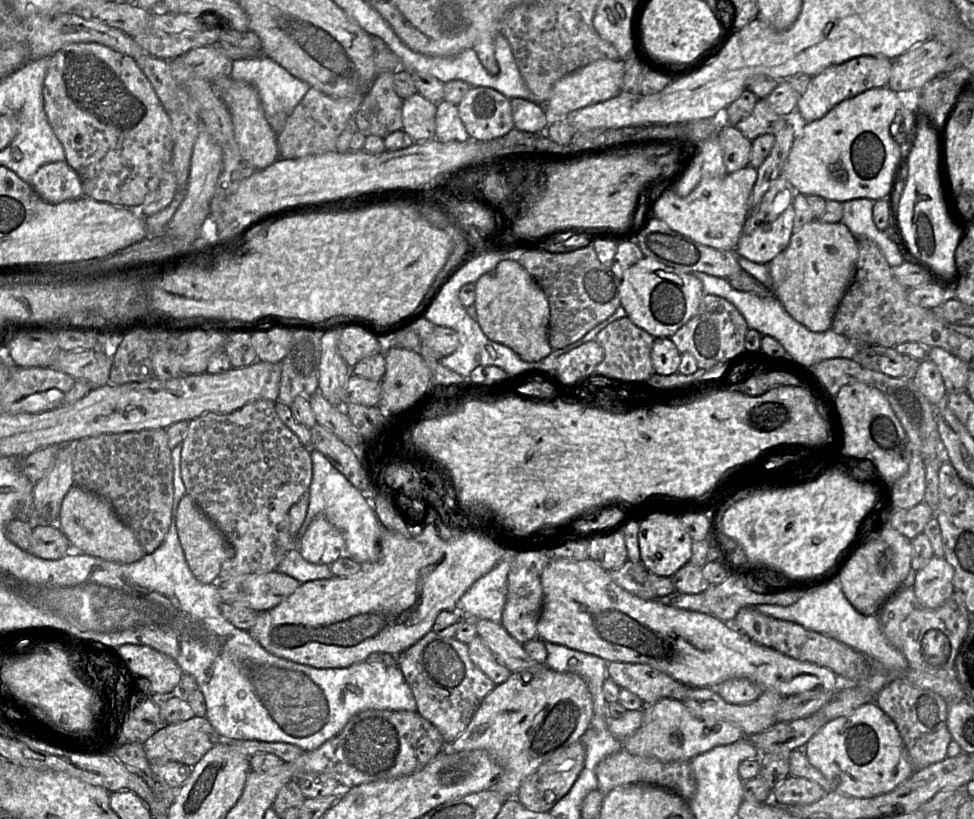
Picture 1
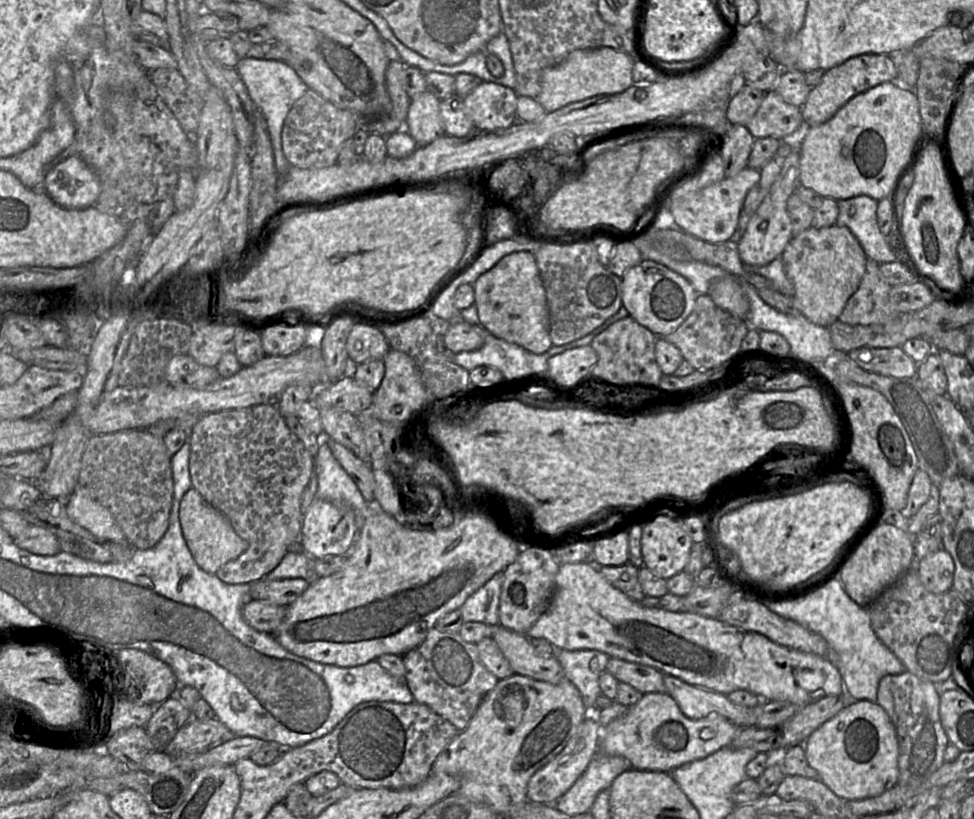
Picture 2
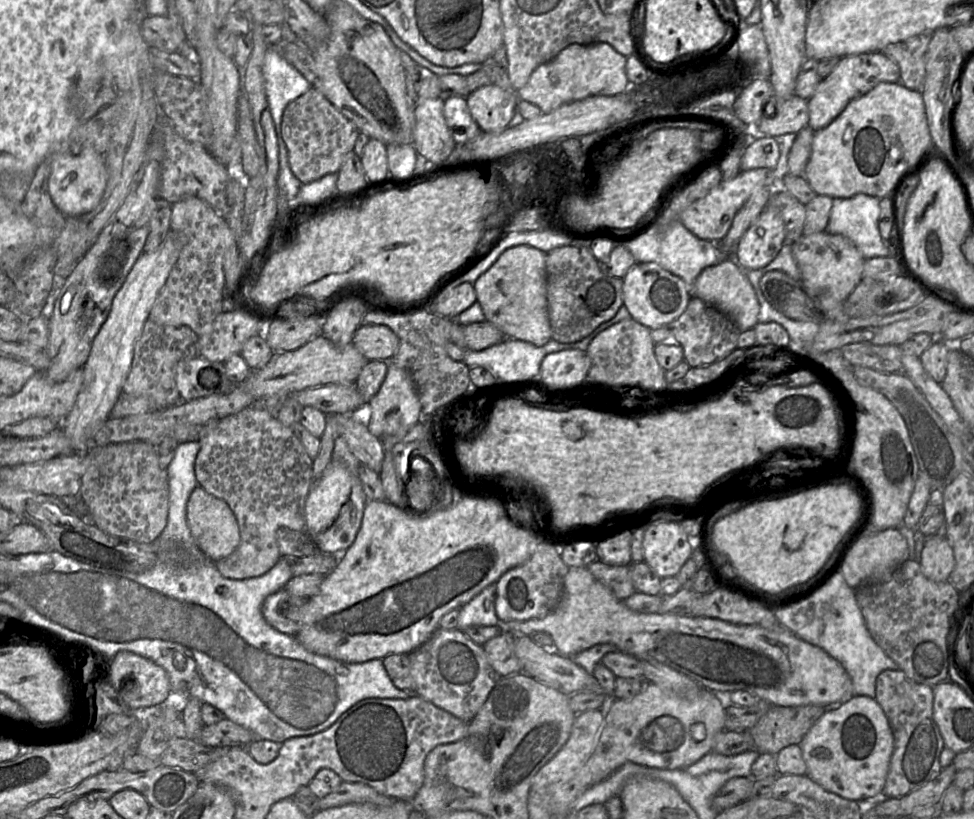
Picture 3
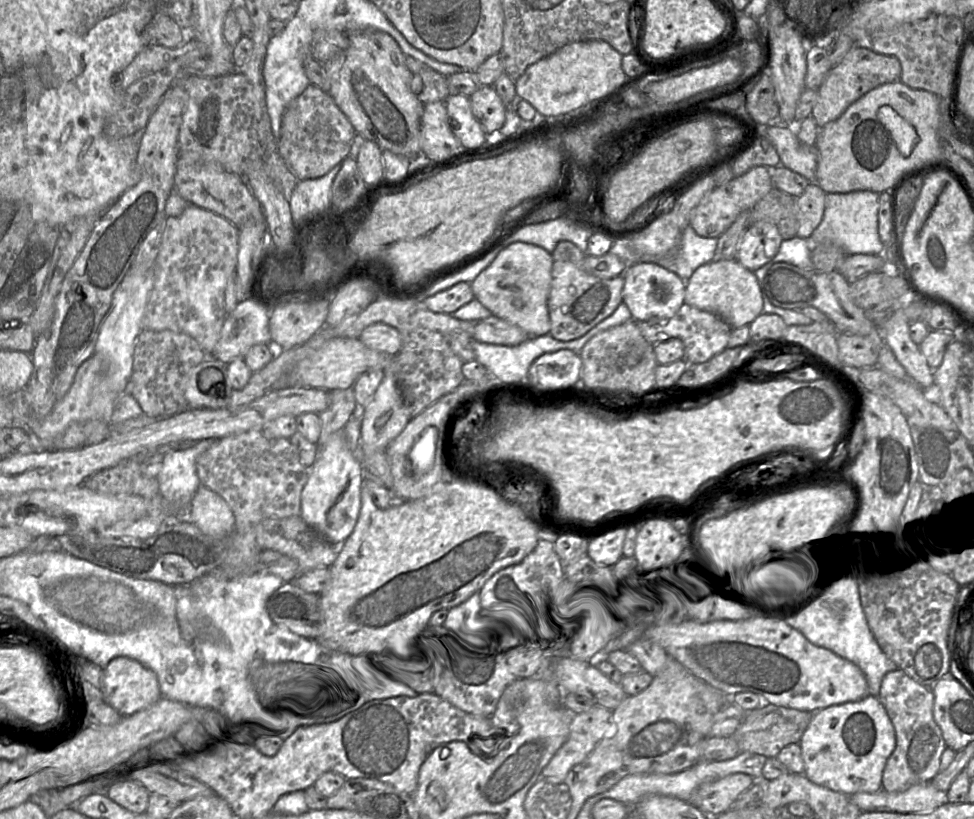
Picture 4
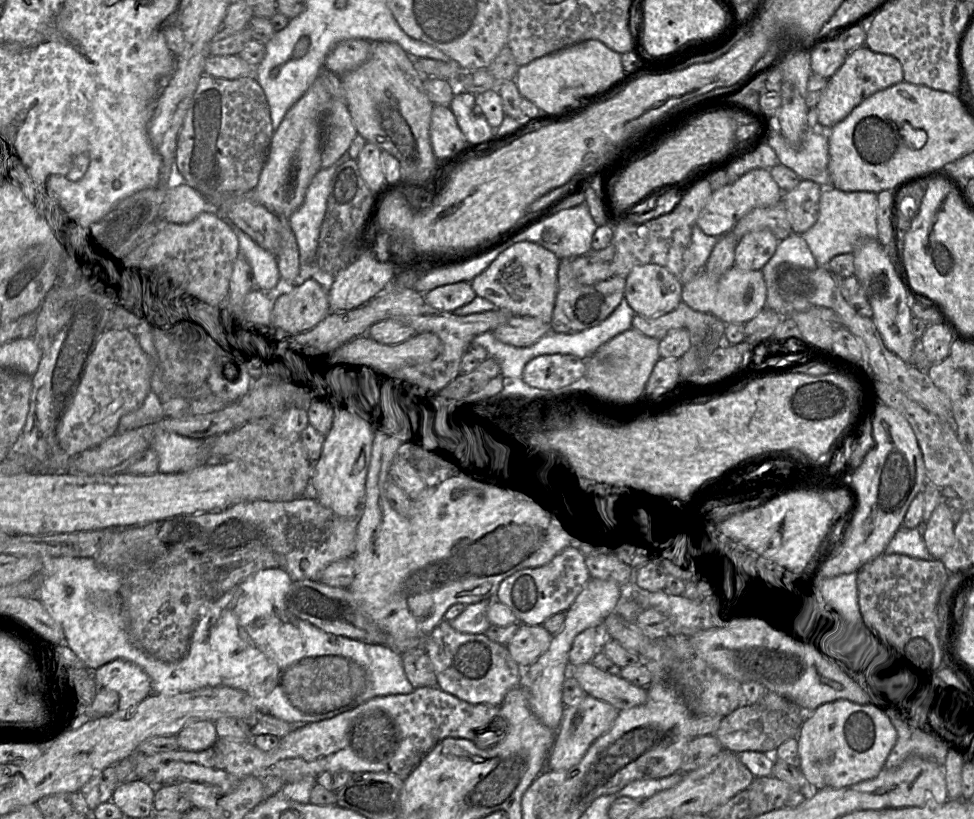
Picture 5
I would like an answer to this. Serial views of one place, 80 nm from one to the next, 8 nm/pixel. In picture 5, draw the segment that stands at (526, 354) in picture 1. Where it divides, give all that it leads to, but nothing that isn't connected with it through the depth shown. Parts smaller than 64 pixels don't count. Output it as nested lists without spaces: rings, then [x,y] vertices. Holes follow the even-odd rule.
[[[518,242],[503,251],[471,282],[476,295],[514,316],[532,316],[551,323],[557,294],[557,272],[560,259],[533,242]]]

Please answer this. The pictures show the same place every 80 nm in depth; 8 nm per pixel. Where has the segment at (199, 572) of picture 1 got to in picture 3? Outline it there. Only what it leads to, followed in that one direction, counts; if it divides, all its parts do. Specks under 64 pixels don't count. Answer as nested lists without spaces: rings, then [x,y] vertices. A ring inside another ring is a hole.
[[[197,486],[189,496],[186,519],[197,546],[213,563],[229,556],[240,544],[239,526],[229,505],[200,486]]]

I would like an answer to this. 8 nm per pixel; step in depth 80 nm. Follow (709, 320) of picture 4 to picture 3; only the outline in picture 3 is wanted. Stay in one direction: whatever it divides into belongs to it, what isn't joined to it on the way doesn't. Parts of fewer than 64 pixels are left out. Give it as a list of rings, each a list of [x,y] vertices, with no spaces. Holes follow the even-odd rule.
[[[691,297],[685,312],[673,322],[651,330],[654,344],[680,345],[690,368],[705,367],[732,353],[737,348],[740,331],[732,320],[697,297]]]

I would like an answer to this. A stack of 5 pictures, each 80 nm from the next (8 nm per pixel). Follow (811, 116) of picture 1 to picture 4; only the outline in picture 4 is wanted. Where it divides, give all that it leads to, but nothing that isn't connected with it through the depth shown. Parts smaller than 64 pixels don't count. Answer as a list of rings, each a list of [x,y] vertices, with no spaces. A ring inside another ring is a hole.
[[[855,45],[845,57],[834,66],[819,87],[818,98],[812,116],[819,129],[837,119],[853,102],[872,89],[891,82],[899,81],[902,68],[893,56],[878,54],[867,45]]]

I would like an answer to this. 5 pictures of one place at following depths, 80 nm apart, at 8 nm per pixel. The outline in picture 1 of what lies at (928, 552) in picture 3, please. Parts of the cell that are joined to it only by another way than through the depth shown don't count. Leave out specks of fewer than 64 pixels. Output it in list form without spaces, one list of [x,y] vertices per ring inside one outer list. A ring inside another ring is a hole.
[[[934,556],[914,575],[914,592],[921,606],[936,609],[954,593],[954,569],[945,558]]]

